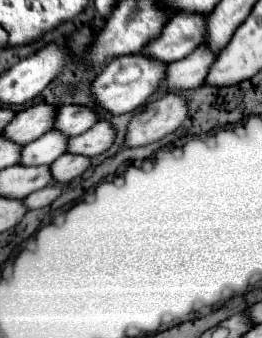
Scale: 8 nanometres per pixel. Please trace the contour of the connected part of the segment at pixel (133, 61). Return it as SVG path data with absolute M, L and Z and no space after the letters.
M129 54L129 56L119 56L119 58L111 60L91 82L91 96L95 100L95 106L105 112L111 112L115 116L135 110L137 106L145 104L145 100L153 92L159 90L159 78L163 78L161 72L165 70L165 66L167 64L163 64L163 62L155 64L147 58L143 58L141 54Z

